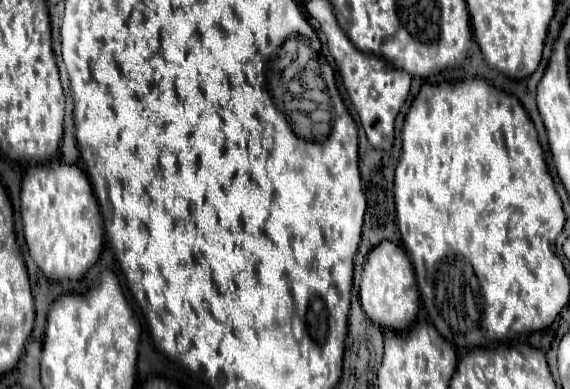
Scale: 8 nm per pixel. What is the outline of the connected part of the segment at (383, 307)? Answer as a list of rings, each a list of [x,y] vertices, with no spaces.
[[[382,241],[378,247],[374,247],[368,253],[368,259],[362,271],[362,283],[360,283],[360,303],[366,315],[374,323],[392,331],[402,331],[414,321],[420,307],[414,267],[406,251],[394,245],[392,241]]]

